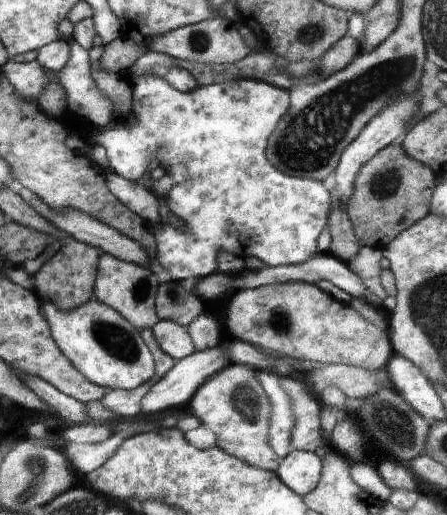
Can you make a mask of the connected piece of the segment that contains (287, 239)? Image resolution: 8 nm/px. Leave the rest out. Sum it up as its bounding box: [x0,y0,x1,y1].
[36,40,423,284]

